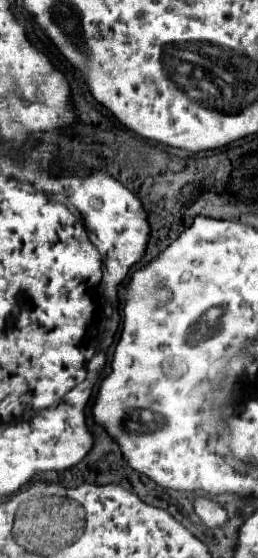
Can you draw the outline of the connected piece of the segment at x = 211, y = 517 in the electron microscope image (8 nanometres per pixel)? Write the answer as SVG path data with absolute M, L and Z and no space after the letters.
M196 495L194 497L194 511L196 515L208 525L208 527L218 527L218 525L224 525L228 515L226 511L212 499L204 497L204 495Z

